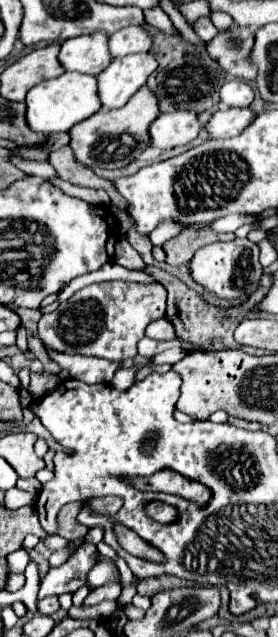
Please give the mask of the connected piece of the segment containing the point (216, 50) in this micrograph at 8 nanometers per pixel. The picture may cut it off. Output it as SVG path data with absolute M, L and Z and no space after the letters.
M233 22L231 28L217 32L217 36L205 44L205 50L227 74L253 82L257 76L257 68L249 62L253 36L255 32L251 28L241 28Z

